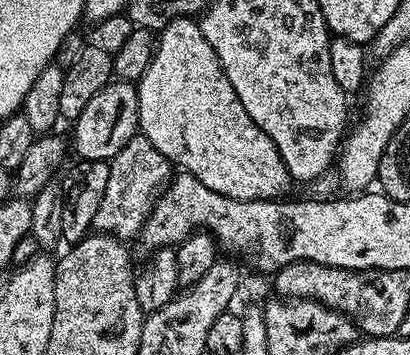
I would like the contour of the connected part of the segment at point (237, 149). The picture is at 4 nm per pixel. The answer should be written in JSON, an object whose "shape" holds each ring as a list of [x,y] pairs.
{"shape":[[[187,16],[167,21],[159,29],[156,52],[140,75],[138,87],[139,131],[173,165],[189,172],[198,182],[235,200],[274,200],[285,195],[290,177],[274,142],[246,114],[230,78],[222,70],[216,52],[206,42],[199,23]]]}

